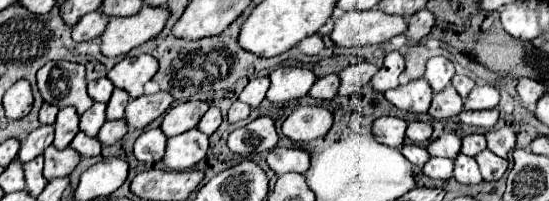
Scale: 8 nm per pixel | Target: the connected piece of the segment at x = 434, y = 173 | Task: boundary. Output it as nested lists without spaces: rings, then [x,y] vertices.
[[[431,157],[429,163],[425,163],[423,173],[427,177],[431,177],[431,179],[447,181],[447,179],[453,177],[453,161],[445,161],[445,159],[439,159],[439,157]]]

